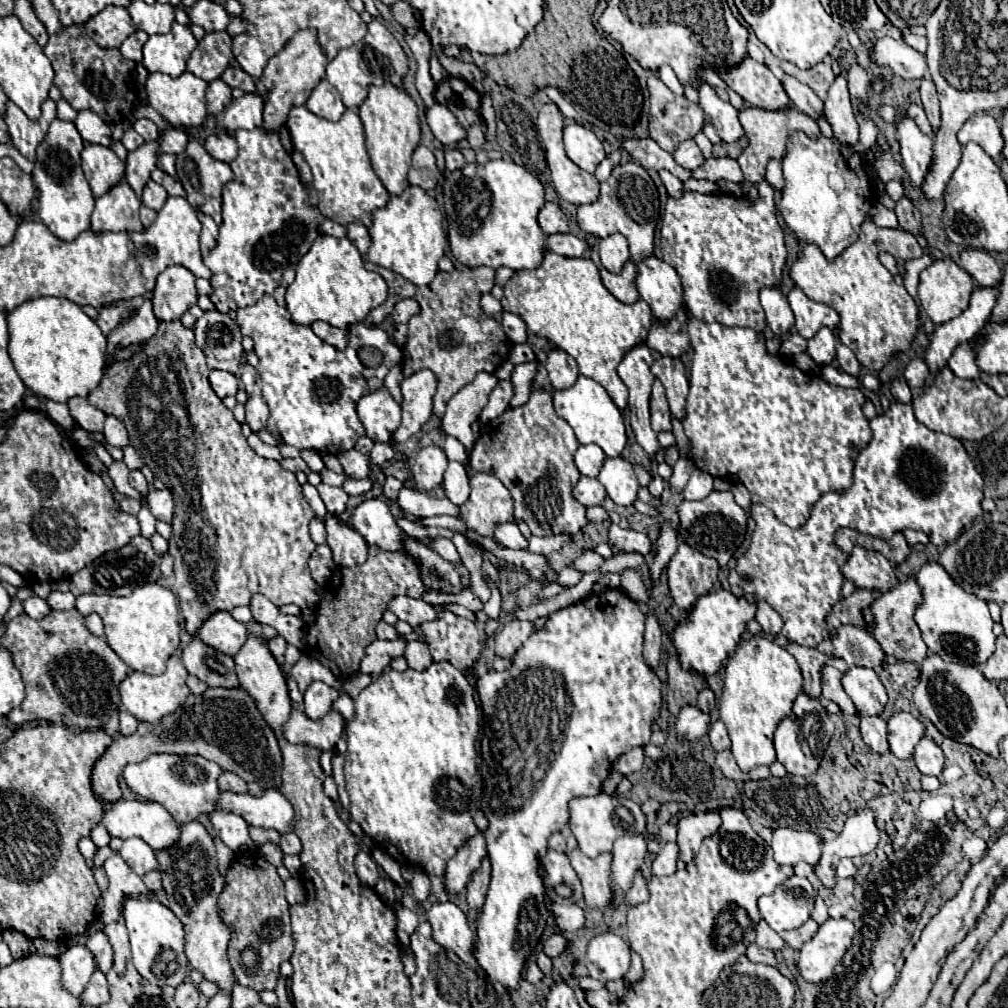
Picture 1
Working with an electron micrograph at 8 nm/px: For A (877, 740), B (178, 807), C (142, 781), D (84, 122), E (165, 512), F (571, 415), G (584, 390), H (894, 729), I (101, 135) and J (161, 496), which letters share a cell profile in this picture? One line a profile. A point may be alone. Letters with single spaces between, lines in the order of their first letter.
A
B C
D I
E J
F G
H

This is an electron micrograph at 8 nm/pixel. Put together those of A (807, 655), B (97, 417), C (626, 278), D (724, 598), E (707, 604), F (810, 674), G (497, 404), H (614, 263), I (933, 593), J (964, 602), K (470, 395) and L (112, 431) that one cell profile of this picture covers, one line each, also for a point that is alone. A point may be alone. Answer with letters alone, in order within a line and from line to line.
A F
B
C
D E
G
H
I J
K
L

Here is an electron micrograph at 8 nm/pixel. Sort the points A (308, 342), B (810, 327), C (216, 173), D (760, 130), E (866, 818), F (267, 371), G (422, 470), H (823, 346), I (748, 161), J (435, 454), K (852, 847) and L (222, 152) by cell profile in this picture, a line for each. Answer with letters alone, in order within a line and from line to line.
A F
B
C
D I
E K
G J
H
L

